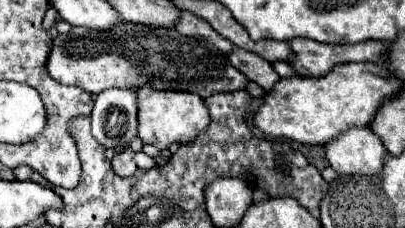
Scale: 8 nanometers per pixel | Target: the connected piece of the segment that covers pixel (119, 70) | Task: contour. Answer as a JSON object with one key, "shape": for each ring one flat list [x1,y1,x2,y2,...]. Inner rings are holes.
{"shape":[[129,22,119,26,115,34,95,34,95,30,87,28,71,28,71,32,59,34,45,66,59,84,77,86,89,94,99,94,113,86,141,88,149,80,157,90,185,90,207,98,215,92,233,92,249,84,247,76,231,66,229,56,209,42,183,36,175,28,149,28]]}

